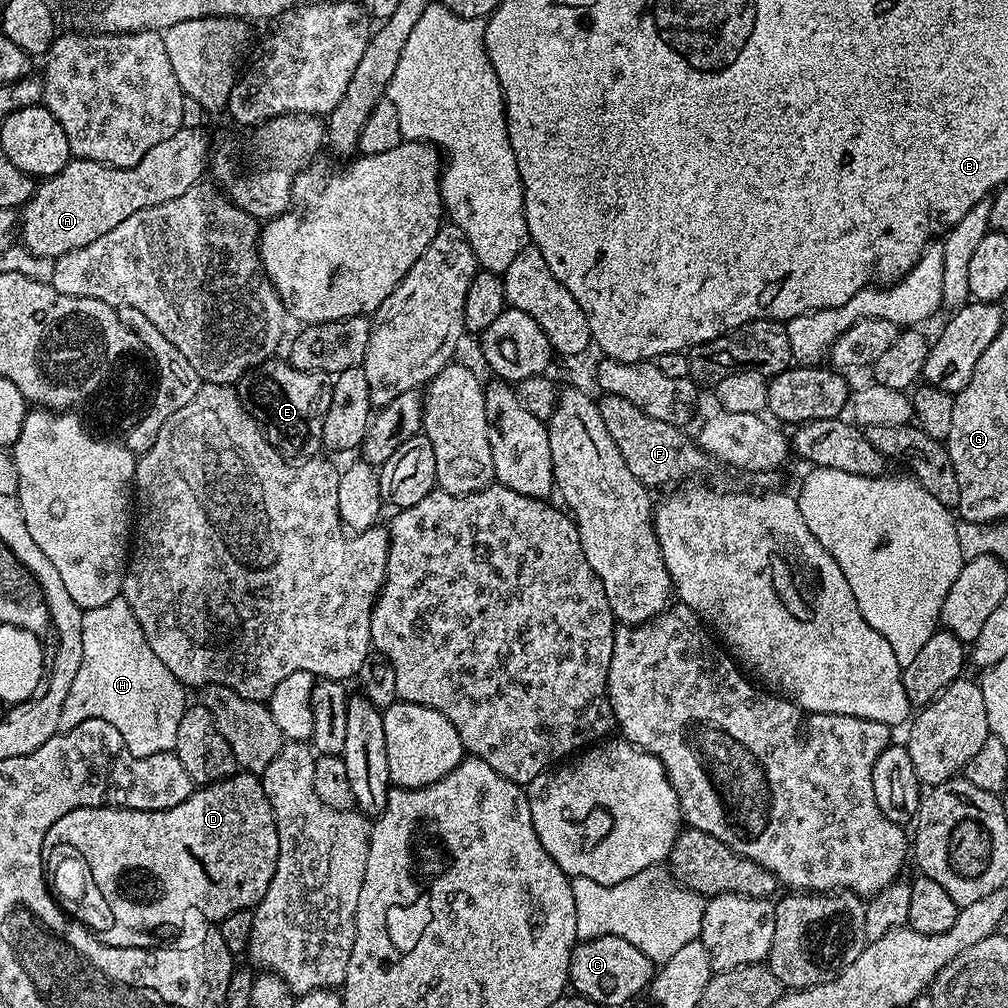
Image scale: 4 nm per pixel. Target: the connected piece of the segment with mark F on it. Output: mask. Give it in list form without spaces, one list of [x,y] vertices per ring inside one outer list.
[[[607,394],[599,397],[602,422],[606,426],[606,434],[614,438],[618,446],[618,454],[630,466],[630,474],[638,478],[649,490],[664,488],[675,480],[684,480],[692,476],[706,461],[705,453],[699,443],[688,441],[684,428],[670,426],[670,422],[662,422],[658,418],[650,418],[634,402],[626,402],[626,398],[618,398]]]

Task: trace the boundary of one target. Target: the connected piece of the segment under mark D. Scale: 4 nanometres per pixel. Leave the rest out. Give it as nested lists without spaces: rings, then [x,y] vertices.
[[[238,770],[224,780],[197,787],[190,794],[190,798],[186,798],[186,802],[182,802],[170,810],[162,810],[161,812],[143,812],[129,808],[79,808],[78,810],[70,810],[70,814],[62,814],[62,818],[58,818],[58,822],[54,822],[54,826],[50,826],[48,840],[56,838],[63,838],[80,848],[80,852],[84,853],[87,859],[87,864],[91,865],[91,873],[94,874],[96,887],[100,893],[103,893],[103,896],[108,896],[108,903],[112,904],[112,911],[115,912],[116,916],[120,916],[120,920],[124,920],[124,924],[136,928],[144,928],[144,924],[160,924],[160,920],[172,920],[172,916],[176,916],[178,908],[185,908],[188,904],[193,904],[194,910],[203,919],[205,916],[206,919],[213,920],[213,922],[222,921],[235,912],[255,909],[270,886],[270,878],[274,878],[274,870],[278,862],[278,830],[274,822],[272,807],[266,798],[263,779],[259,775],[243,770]]]

